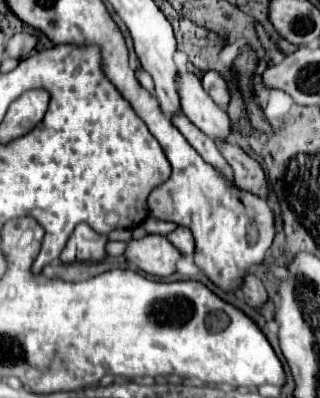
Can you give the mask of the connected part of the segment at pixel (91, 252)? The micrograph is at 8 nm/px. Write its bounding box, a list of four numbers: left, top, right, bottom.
[60,224,108,262]

